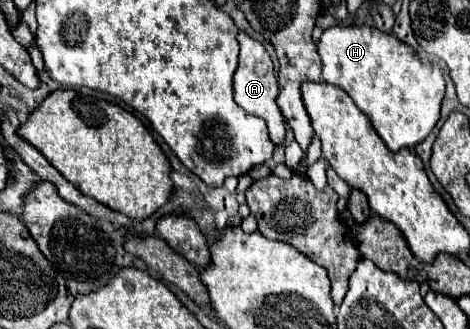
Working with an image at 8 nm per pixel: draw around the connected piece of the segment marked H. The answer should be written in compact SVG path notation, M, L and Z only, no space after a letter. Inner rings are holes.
M348 25L348 27L330 27L322 33L318 43L318 53L322 59L322 79L344 89L354 103L368 115L376 133L384 139L390 151L412 149L422 143L434 125L440 119L440 103L444 97L444 77L442 69L434 61L420 59L412 47L398 41L390 33L382 33L376 27L368 25Z

